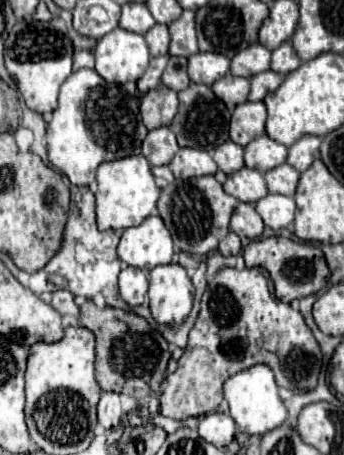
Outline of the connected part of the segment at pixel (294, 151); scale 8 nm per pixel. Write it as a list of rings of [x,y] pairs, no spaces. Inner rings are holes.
[[[303,136],[303,138],[299,138],[293,146],[289,146],[287,162],[297,172],[305,172],[313,164],[313,160],[319,158],[319,144],[321,144],[319,136]]]

